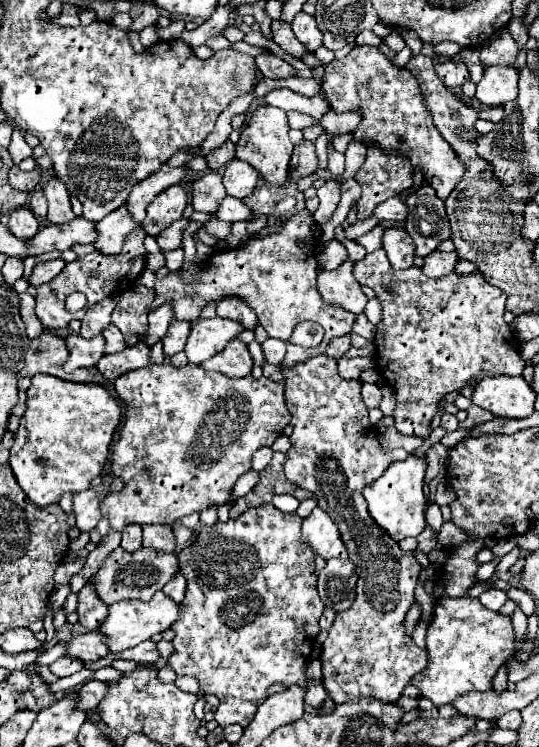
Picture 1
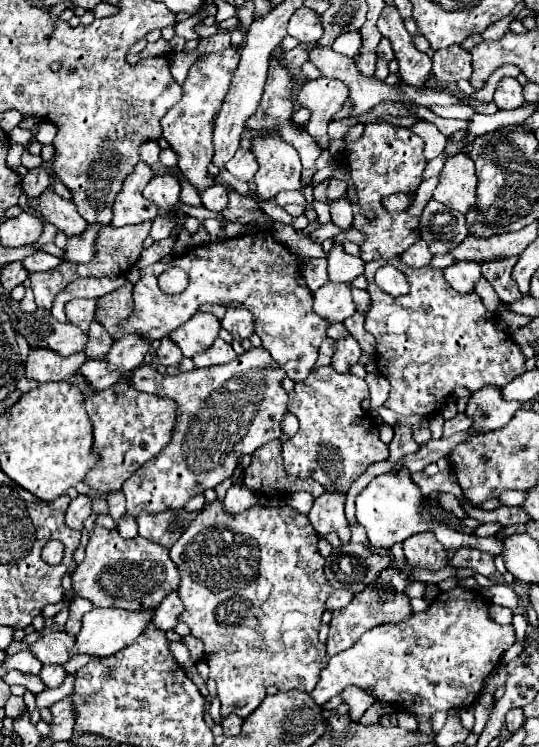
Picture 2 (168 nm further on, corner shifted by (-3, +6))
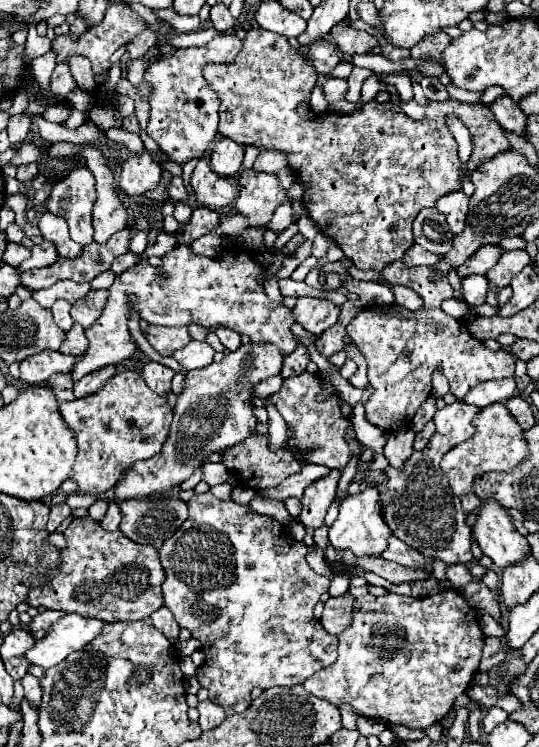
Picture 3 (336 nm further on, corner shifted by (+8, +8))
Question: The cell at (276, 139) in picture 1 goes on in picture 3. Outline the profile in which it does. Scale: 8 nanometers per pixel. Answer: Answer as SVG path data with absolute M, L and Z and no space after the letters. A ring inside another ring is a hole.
M245 169L239 175L237 211L249 217L249 225L265 225L271 221L275 207L285 201L285 191L275 173Z

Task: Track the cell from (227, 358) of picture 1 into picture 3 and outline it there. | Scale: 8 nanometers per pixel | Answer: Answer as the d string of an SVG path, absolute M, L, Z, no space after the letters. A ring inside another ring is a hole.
M191 341L187 347L173 353L173 357L181 363L185 369L197 369L207 367L213 363L213 347L207 341Z

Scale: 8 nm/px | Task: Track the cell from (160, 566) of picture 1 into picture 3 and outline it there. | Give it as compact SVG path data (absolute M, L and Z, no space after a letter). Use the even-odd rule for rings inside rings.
M75 517L67 527L65 537L67 547L61 551L61 571L49 585L29 593L27 601L33 607L43 605L47 609L63 609L67 613L115 623L147 619L163 605L161 585L165 583L165 571L155 547L137 545L121 531L107 533L91 517Z

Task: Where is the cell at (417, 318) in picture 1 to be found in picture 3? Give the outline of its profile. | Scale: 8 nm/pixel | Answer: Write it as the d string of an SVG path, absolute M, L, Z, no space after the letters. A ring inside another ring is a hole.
M391 261L383 267L383 271L379 271L379 279L375 283L389 289L395 285L409 287L423 299L423 307L409 311L397 303L371 305L361 309L347 325L347 335L353 339L353 343L357 343L367 359L373 395L365 403L365 413L373 425L385 431L411 427L413 415L433 389L431 377L435 369L441 369L441 373L449 379L451 393L459 401L483 381L513 377L515 355L509 351L487 349L471 335L463 321L453 319L441 309L445 299L453 299L453 287L449 285L447 277L437 271L437 267L405 267L403 261Z

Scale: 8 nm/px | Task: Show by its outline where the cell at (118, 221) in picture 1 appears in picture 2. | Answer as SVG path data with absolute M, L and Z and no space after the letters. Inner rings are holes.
M88 225L88 229L80 237L68 237L68 243L64 247L62 261L68 263L84 263L94 257L94 239L100 231L100 225Z

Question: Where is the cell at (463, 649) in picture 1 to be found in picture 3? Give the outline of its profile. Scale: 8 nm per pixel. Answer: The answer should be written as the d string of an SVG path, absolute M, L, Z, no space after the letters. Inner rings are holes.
M445 589L431 597L417 599L395 593L385 597L369 593L357 597L357 613L347 631L341 633L337 661L305 679L303 687L335 707L349 703L363 717L381 719L391 725L405 725L407 729L427 729L447 715L457 695L467 691L479 669L483 645L485 635L475 619L475 609L457 589Z

